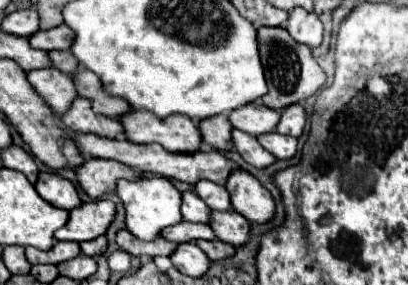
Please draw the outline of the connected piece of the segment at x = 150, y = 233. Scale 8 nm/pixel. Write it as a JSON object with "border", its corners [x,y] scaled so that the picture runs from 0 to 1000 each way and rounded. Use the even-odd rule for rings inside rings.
{"border":[[[373,621],[373,628],[343,628],[343,635],[289,635],[284,656],[289,691],[304,705],[309,726],[309,796],[324,825],[333,825],[348,846],[377,846],[382,832],[392,832],[397,804],[441,782],[446,740],[446,677],[422,649],[422,635],[402,628],[402,621]]]}

